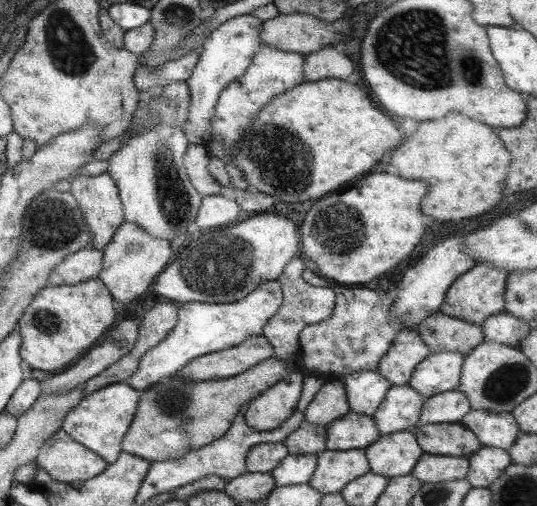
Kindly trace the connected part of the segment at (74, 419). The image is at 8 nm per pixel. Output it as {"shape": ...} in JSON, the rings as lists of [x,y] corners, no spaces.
{"shape":[[[124,382],[103,386],[93,393],[83,395],[80,403],[69,410],[63,418],[61,429],[73,441],[80,443],[110,464],[118,458],[119,452],[121,452],[123,436],[129,429],[138,403],[138,390],[131,389],[131,386]]]}

